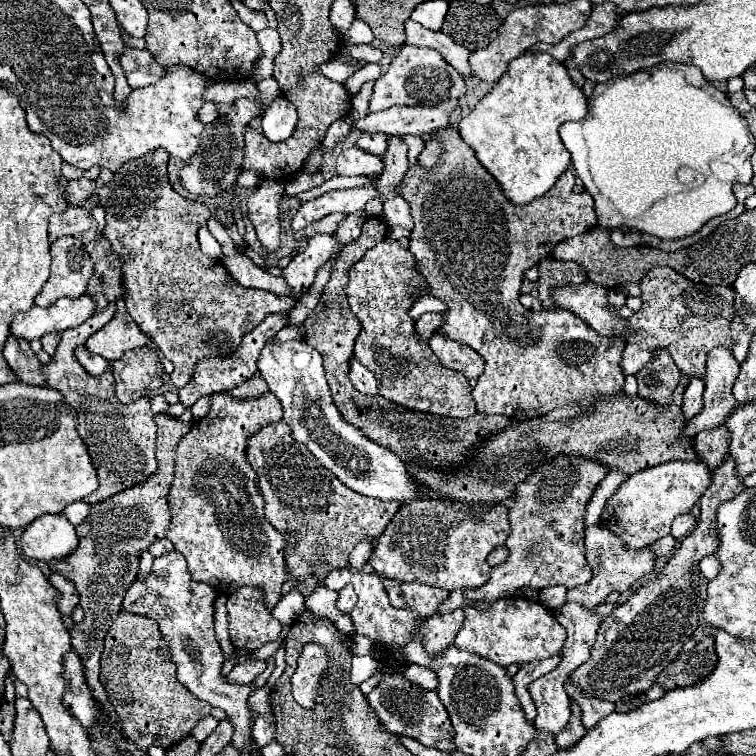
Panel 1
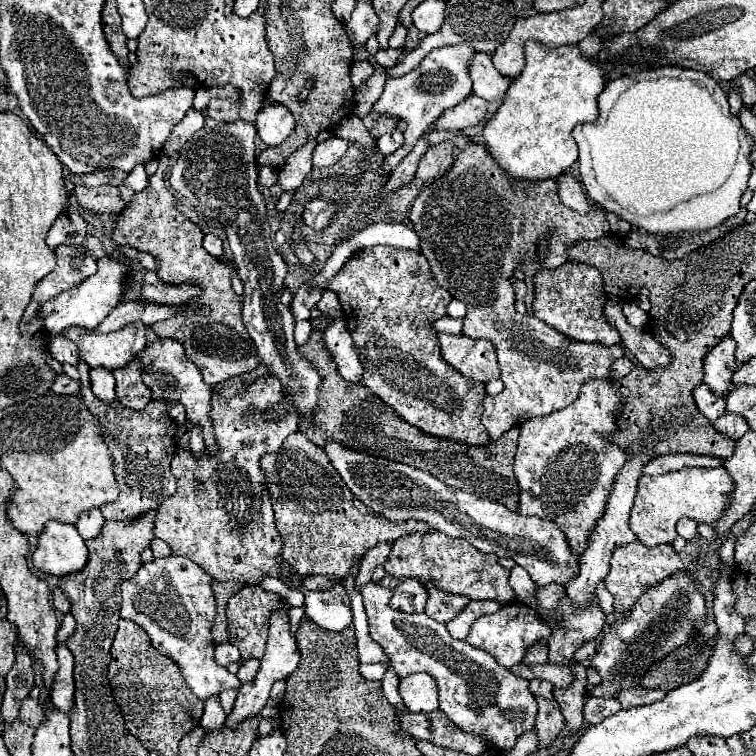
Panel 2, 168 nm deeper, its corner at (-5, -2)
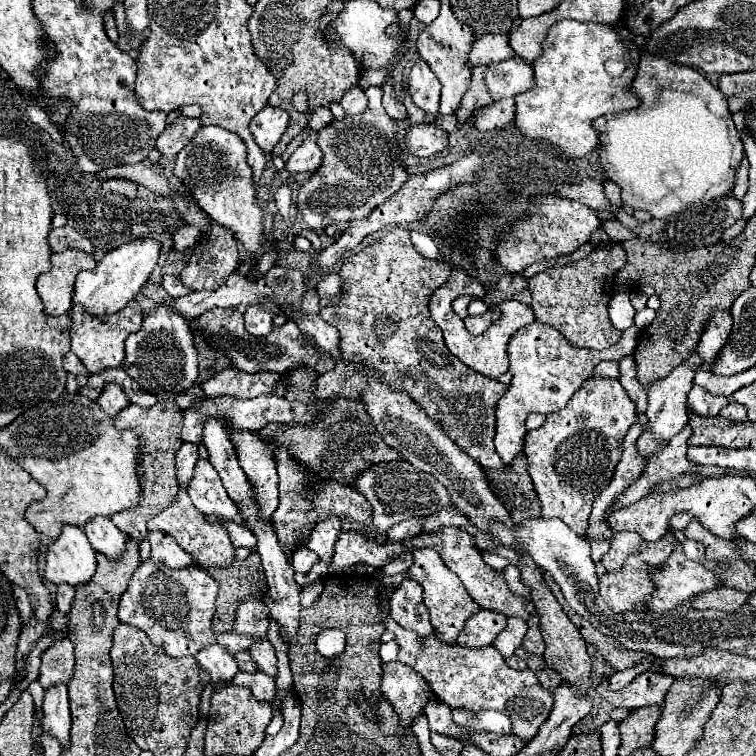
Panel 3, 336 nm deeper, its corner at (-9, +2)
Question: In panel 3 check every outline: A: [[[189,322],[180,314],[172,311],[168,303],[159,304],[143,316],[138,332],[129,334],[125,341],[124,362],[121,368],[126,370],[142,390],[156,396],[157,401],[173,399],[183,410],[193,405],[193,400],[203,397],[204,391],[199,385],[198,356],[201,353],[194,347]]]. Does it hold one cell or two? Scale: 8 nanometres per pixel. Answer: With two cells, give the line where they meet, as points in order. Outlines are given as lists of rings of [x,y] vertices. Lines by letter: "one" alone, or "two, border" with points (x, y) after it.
A: two, border (198, 385), (196, 384), (179, 394), (174, 400)

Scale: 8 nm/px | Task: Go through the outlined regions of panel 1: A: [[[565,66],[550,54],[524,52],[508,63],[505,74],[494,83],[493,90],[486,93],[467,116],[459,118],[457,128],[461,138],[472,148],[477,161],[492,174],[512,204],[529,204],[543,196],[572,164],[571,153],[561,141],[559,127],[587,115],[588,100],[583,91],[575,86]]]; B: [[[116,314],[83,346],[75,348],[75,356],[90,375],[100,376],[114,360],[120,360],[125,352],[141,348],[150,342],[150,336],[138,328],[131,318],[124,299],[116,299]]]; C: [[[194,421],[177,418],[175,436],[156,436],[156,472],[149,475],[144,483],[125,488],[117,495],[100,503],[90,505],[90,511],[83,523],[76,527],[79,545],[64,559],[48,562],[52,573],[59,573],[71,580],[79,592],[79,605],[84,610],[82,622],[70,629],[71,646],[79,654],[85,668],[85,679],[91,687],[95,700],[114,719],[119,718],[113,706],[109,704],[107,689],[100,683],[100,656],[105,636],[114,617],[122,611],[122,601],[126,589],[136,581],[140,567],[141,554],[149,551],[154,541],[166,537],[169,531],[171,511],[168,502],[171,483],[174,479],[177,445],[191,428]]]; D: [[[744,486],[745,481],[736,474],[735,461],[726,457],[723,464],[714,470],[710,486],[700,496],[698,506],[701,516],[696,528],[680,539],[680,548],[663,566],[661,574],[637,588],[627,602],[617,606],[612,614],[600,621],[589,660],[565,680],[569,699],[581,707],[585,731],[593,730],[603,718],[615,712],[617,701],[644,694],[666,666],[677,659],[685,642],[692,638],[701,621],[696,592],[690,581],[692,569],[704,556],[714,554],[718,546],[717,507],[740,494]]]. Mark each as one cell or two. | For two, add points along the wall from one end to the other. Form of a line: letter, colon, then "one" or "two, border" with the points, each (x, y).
A: one
B: two, border (84, 346), (94, 354), (100, 355), (109, 363)
C: one
D: two, border (570, 678), (569, 681), (583, 693), (615, 703)

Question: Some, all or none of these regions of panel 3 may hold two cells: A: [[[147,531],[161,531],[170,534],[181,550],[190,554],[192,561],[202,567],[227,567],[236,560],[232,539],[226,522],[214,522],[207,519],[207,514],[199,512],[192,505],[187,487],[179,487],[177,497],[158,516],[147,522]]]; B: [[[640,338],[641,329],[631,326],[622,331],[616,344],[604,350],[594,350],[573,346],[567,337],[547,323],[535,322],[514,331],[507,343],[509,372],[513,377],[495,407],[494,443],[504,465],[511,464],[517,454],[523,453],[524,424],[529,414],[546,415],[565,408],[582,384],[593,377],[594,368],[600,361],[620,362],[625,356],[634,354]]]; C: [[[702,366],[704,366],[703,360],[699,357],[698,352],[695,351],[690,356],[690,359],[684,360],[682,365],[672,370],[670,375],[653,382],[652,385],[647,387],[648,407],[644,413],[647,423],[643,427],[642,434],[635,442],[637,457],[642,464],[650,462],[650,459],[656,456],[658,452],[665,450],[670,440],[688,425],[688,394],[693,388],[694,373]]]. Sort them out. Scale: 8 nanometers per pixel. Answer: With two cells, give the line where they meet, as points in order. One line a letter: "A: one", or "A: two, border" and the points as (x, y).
A: one
B: one
C: one

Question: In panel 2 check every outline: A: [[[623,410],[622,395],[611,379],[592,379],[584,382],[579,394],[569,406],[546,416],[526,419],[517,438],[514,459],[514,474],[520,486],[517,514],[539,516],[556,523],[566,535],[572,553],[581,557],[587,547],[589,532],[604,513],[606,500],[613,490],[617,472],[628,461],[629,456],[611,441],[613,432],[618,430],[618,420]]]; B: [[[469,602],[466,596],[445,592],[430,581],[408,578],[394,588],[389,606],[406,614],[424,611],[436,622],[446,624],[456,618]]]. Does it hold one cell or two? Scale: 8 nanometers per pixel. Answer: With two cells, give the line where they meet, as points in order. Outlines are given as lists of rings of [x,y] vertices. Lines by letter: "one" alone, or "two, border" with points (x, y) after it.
A: one
B: two, border (423, 581), (422, 585), (427, 591), (424, 610)

